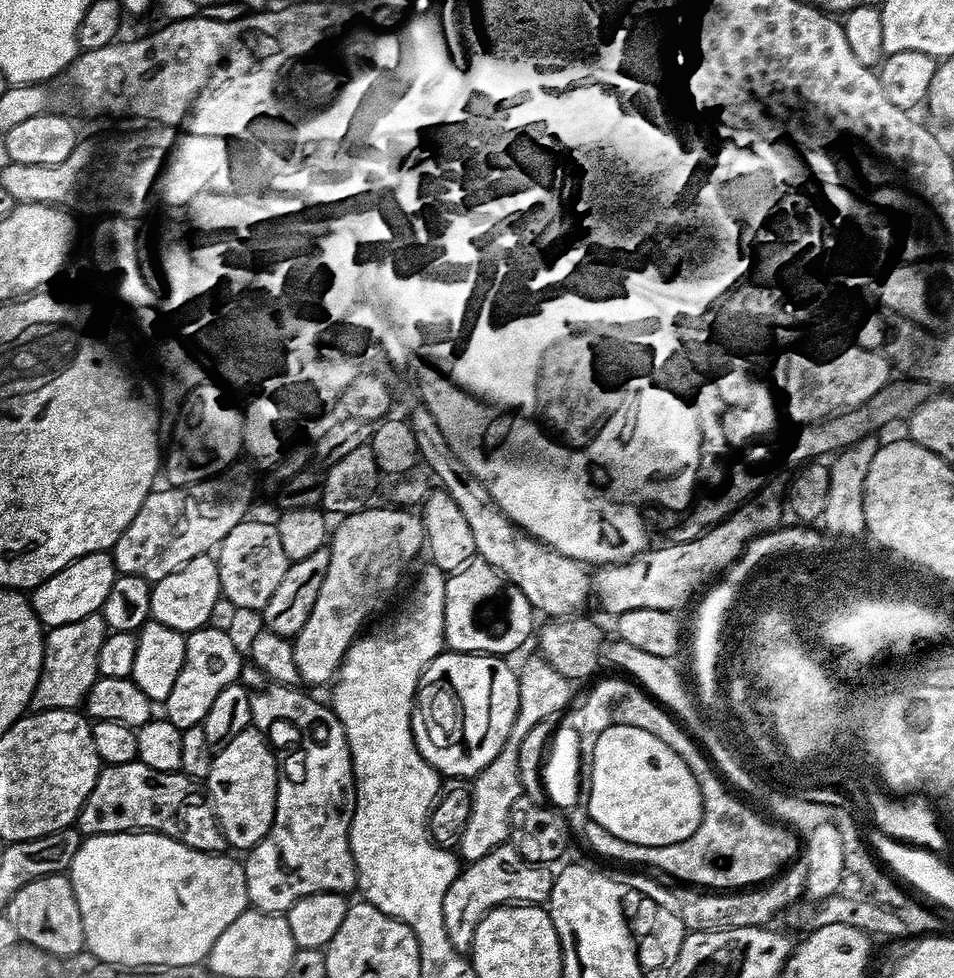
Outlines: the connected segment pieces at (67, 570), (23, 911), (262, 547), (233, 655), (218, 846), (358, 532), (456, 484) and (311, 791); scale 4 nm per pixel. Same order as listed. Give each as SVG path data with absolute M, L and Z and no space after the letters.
M111 551L86 554L58 570L58 574L54 574L37 588L31 589L30 599L34 614L39 618L41 625L49 629L66 626L66 622L78 622L78 618L86 618L90 614L100 612L106 602L106 594L110 594L110 586L114 586L117 575Z
M67 875L43 876L22 886L9 902L6 915L10 918L10 926L14 926L17 941L32 944L52 956L76 956L85 951L82 914L78 914L78 902Z
M246 518L238 526L234 526L234 530L230 530L230 534L226 534L224 541L218 545L214 556L223 599L234 602L237 610L262 610L267 606L274 590L282 586L282 578L286 578L290 563L286 550L282 550L275 523L267 524L264 520L252 519Z
M211 626L187 633L186 658L182 662L182 670L178 670L170 698L162 701L163 715L171 724L182 730L203 725L214 698L218 698L218 694L222 694L226 686L239 681L242 659L240 660L240 652L232 638L232 632L223 632Z
M138 759L125 764L109 764L101 767L94 782L94 790L90 790L80 811L78 828L85 837L111 832L160 832L163 836L174 838L194 850L220 854L226 848L226 841L207 791L181 771L150 770L150 766L146 766Z
M365 507L345 515L339 521L341 524L331 529L330 566L322 590L318 590L318 602L314 602L306 626L292 640L294 663L305 685L328 686L337 679L344 656L365 631L364 623L387 606L412 563L425 551L423 519L419 515L411 516L408 513L411 511L391 507Z
M415 402L408 408L406 421L414 430L414 442L418 442L418 454L423 467L428 467L436 475L439 487L450 498L454 498L454 506L462 510L467 525L470 526L476 555L503 576L508 583L514 585L522 594L526 594L526 602L544 618L576 618L594 596L594 580L587 576L585 569L576 561L544 547L528 534L517 528L500 508L492 501L489 494L477 480L462 466L457 456L452 455L446 442L446 434L438 430L438 422L434 422L434 414L426 410L423 402Z
M327 703L320 704L316 708L316 720L305 718L299 731L303 733L304 741L301 742L300 748L296 748L288 757L283 757L282 763L279 765L280 781L276 787L276 813L274 814L274 822L270 826L270 830L266 834L266 838L262 838L262 842L255 844L247 853L248 860L243 861L244 873L246 874L246 890L248 891L248 902L253 908L257 908L260 912L278 912L287 913L290 906L294 906L294 902L298 902L302 898L306 898L310 894L322 894L323 892L339 892L348 894L357 887L356 879L356 863L352 857L350 850L350 842L348 835L350 834L350 826L352 825L352 815L356 812L356 776L352 772L352 755L350 754L350 746L346 738L346 730L342 726L342 722L336 717L336 713L332 711Z

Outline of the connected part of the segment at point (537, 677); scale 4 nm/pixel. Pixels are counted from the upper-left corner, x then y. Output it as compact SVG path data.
M533 654L524 665L519 665L518 675L520 715L516 718L516 726L495 762L474 777L470 784L472 793L470 822L466 822L466 830L462 830L462 838L458 845L459 859L464 862L478 860L490 854L509 839L512 808L522 796L518 774L518 750L522 738L526 738L526 734L530 734L530 730L534 730L538 722L556 718L556 715L572 700L573 681L558 675L539 654Z

